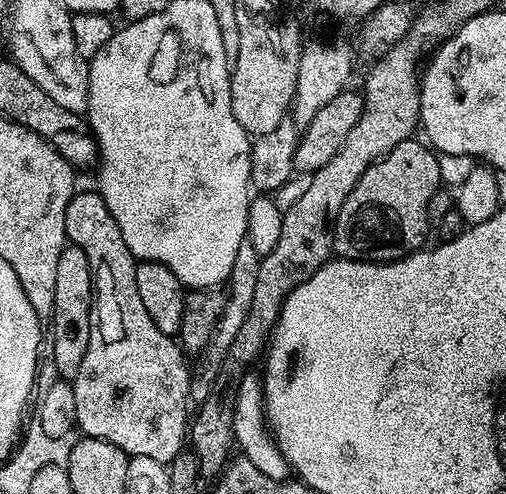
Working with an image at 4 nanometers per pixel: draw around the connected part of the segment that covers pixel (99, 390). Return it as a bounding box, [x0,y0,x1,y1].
[65,191,191,465]

